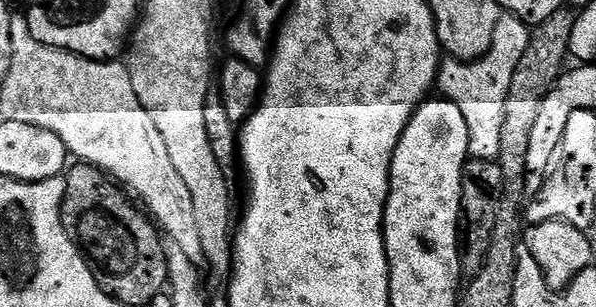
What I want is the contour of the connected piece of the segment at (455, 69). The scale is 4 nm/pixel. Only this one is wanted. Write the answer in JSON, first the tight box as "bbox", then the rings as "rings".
{"bbox":[435,17,530,159],"rings":[[[503,17],[495,29],[486,55],[472,61],[449,57],[442,62],[435,87],[444,98],[459,105],[459,113],[463,113],[463,121],[467,121],[469,153],[472,158],[497,159],[499,157],[503,117],[507,109],[507,93],[511,89],[511,77],[515,77],[515,69],[519,61],[523,53],[527,53],[529,32],[530,28],[522,19]]]}

